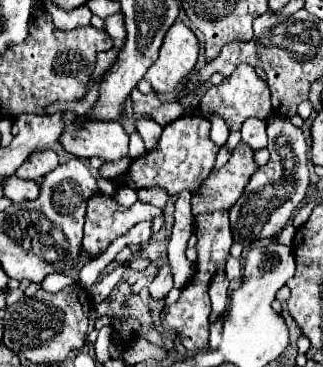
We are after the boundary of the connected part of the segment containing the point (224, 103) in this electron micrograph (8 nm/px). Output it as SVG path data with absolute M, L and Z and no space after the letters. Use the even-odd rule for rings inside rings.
M239 65L231 77L225 77L219 85L213 85L199 103L199 109L203 113L217 113L227 121L229 131L239 131L243 121L249 117L257 117L257 119L265 119L271 115L273 107L271 107L271 95L269 95L269 87L265 85L265 81L261 81L255 73L253 67L249 65Z

